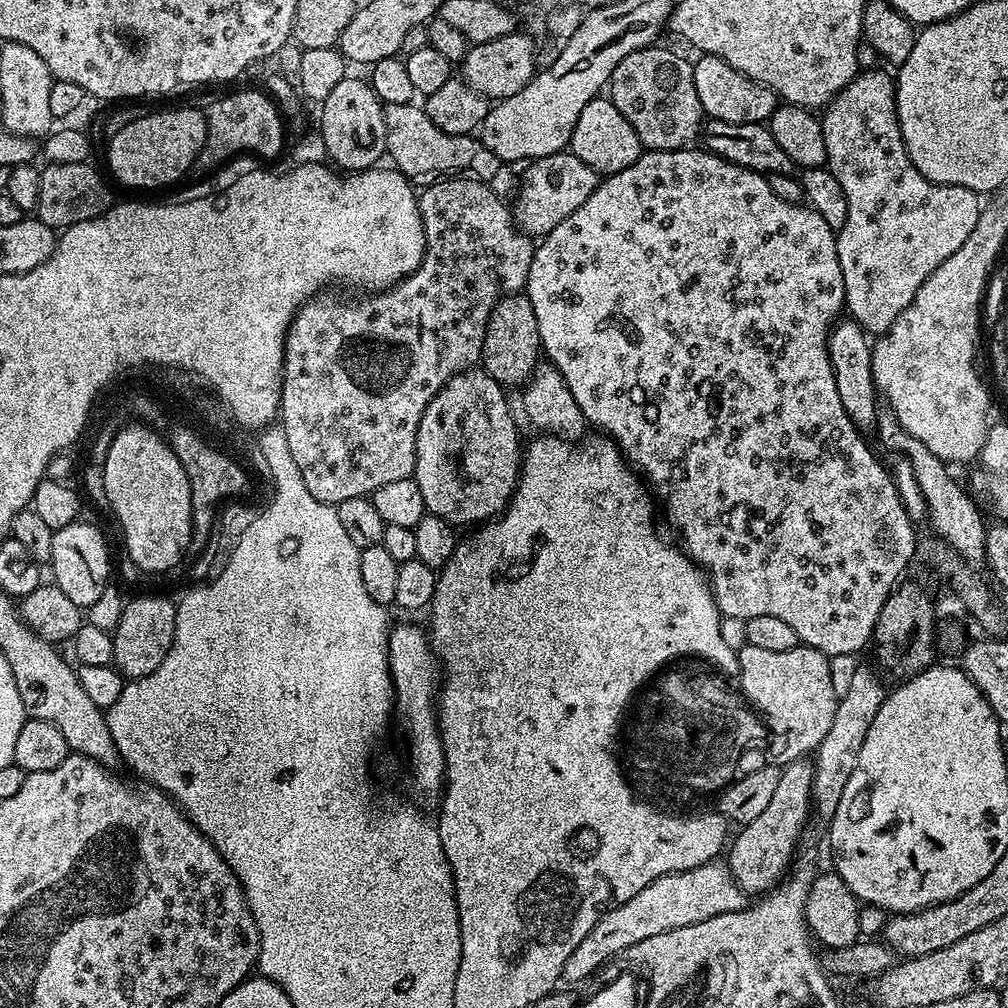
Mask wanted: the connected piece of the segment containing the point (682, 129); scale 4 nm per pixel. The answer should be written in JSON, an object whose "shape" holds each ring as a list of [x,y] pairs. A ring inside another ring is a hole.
{"shape":[[[649,46],[626,54],[606,85],[607,95],[614,106],[634,126],[641,145],[650,152],[669,152],[687,148],[701,135],[705,119],[698,90],[694,86],[693,61],[661,46]]]}

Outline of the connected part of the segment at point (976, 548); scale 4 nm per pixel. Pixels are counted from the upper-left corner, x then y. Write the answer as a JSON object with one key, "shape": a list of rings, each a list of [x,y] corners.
{"shape":[[[880,406],[876,409],[875,433],[880,434],[880,440],[892,452],[897,452],[897,457],[908,461],[914,466],[914,478],[918,478],[918,486],[922,490],[922,498],[926,498],[928,507],[927,523],[937,537],[943,540],[961,560],[969,565],[976,566],[976,563],[985,559],[986,550],[986,523],[980,518],[980,512],[976,509],[971,498],[964,493],[964,488],[951,476],[949,465],[938,458],[938,454],[931,452],[919,438],[914,438],[910,430],[898,422],[898,418],[892,413],[891,408]]]}

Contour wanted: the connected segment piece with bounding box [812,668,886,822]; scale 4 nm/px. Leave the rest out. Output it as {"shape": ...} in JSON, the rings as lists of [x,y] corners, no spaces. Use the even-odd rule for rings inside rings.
{"shape":[[[856,668],[848,680],[848,689],[836,701],[834,722],[830,722],[830,730],[826,730],[826,738],[817,746],[814,753],[812,769],[812,799],[814,812],[824,822],[831,822],[834,810],[838,810],[838,802],[842,802],[842,790],[846,790],[846,782],[850,782],[850,774],[858,766],[858,754],[862,750],[862,742],[866,742],[866,730],[870,730],[870,722],[878,715],[886,695],[886,687],[868,668]]]}

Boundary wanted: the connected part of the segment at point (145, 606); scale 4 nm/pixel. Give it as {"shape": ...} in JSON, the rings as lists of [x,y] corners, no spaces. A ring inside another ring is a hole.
{"shape":[[[140,596],[137,600],[129,599],[122,610],[122,618],[116,631],[112,633],[112,664],[128,680],[137,680],[148,676],[158,666],[174,642],[176,625],[176,604],[164,596]]]}

